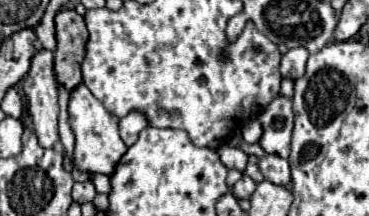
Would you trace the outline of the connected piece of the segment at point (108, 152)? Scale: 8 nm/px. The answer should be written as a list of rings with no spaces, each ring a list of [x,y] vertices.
[[[81,84],[71,92],[69,122],[75,132],[75,150],[73,150],[75,166],[87,174],[113,176],[117,162],[121,160],[121,156],[127,150],[127,146],[123,144],[123,140],[119,136],[119,118],[115,114],[109,114],[105,110],[105,106],[91,94],[91,90],[85,84]]]

